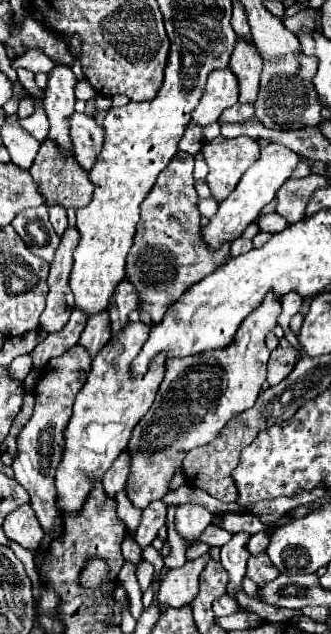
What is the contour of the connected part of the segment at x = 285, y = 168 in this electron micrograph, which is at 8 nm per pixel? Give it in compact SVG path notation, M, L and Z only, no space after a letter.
M271 143L267 147L261 149L261 157L257 163L253 163L245 175L241 177L239 185L235 187L235 191L219 203L219 209L217 213L209 219L209 223L205 227L201 227L201 235L203 235L203 241L215 249L215 247L221 247L221 243L233 243L235 239L239 239L243 235L243 231L247 229L247 225L255 223L261 209L275 197L275 193L279 191L279 187L289 179L291 171L297 167L299 163L299 155L295 155L291 149L283 147L283 145L277 145L277 143Z

